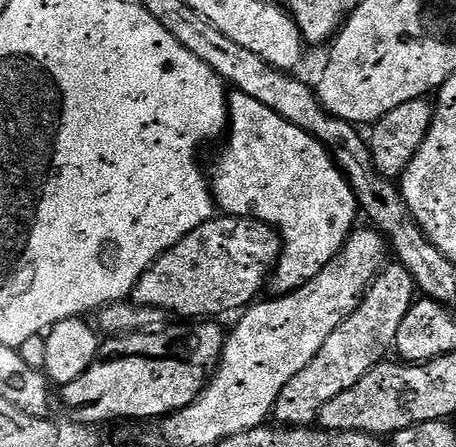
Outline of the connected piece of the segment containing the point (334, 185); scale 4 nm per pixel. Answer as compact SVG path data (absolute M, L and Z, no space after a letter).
M233 90L228 96L228 117L228 144L216 163L216 176L210 179L213 200L223 214L257 219L280 234L280 260L270 276L270 287L276 290L273 292L277 296L288 295L314 281L344 250L344 243L357 226L356 194L328 148L310 133L298 129L298 125L278 117L274 109L266 109L262 101L254 101L254 97Z

